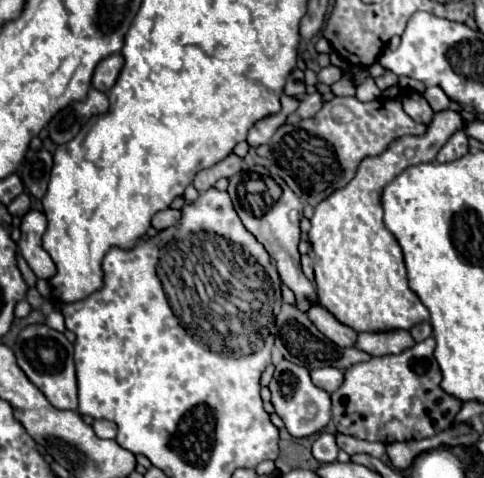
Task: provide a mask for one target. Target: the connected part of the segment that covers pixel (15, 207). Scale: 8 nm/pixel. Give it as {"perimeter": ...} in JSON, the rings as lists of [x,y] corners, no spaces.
{"perimeter":[[[20,194],[20,196],[16,196],[10,204],[8,204],[8,212],[12,214],[12,216],[24,216],[26,212],[28,212],[28,208],[30,208],[30,198],[28,198],[28,194]]]}

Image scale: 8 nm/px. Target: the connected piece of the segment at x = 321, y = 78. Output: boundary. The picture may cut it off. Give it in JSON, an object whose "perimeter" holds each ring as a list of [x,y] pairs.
{"perimeter":[[[328,66],[328,68],[322,68],[318,72],[318,82],[324,82],[324,84],[334,84],[336,80],[340,80],[342,76],[342,70],[336,68],[336,66]]]}

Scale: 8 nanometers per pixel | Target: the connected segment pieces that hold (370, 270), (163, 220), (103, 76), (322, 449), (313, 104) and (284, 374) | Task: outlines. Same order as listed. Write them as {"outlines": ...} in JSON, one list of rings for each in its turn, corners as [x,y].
{"outlines":[[[[444,110],[436,112],[422,136],[396,138],[382,154],[360,162],[356,176],[340,190],[322,200],[312,216],[308,240],[314,252],[314,274],[320,304],[342,324],[356,332],[410,330],[414,324],[428,322],[428,310],[408,288],[402,250],[396,238],[384,228],[380,194],[384,186],[416,162],[434,162],[438,150],[456,132],[462,130],[462,116]]],[[[166,208],[166,210],[160,210],[160,212],[154,214],[154,218],[152,218],[152,228],[164,230],[164,228],[168,228],[168,226],[174,226],[178,220],[180,220],[180,212]]],[[[112,54],[104,60],[100,60],[94,70],[94,76],[92,76],[92,86],[106,94],[114,86],[116,78],[122,70],[122,64],[124,64],[124,58],[120,54]]],[[[322,432],[316,442],[312,444],[312,454],[318,462],[334,462],[338,456],[338,444],[336,444],[336,434]]],[[[320,92],[306,94],[304,100],[300,102],[296,114],[298,114],[300,118],[312,118],[312,116],[322,108],[322,104],[324,104],[324,100],[322,100],[322,94],[320,94]]],[[[288,360],[276,364],[276,374],[268,386],[272,390],[272,404],[276,414],[284,420],[286,430],[294,438],[306,438],[320,432],[332,418],[330,414],[330,394],[316,388],[310,380],[310,372],[304,366],[296,366]]]]}

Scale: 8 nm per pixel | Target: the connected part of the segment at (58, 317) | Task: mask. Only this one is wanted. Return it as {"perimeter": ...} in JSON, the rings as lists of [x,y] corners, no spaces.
{"perimeter":[[[53,310],[51,311],[47,317],[46,317],[46,324],[50,326],[50,328],[54,328],[55,330],[58,330],[59,332],[64,332],[66,330],[64,317],[62,314],[55,314],[55,313],[61,313],[59,310]]]}

